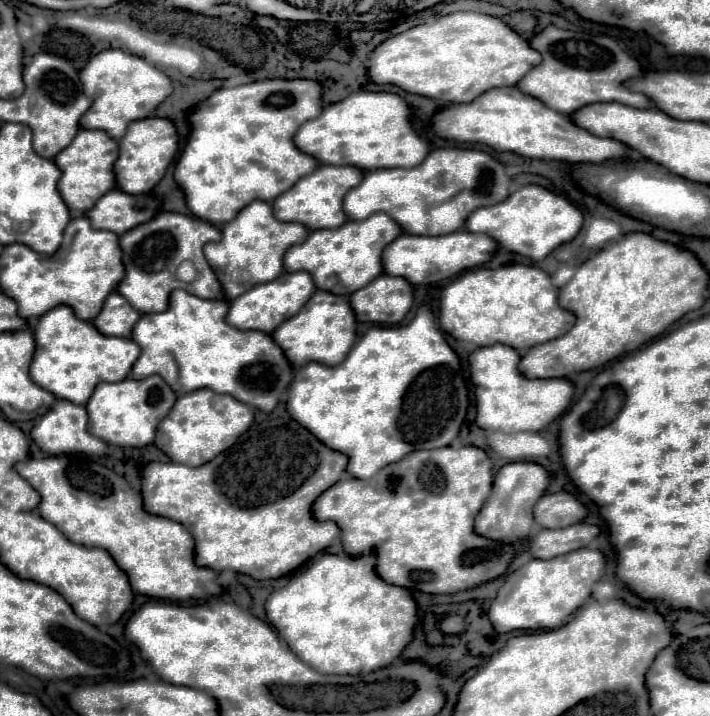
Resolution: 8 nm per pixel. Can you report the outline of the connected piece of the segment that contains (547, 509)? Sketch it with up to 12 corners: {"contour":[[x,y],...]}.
{"contour":[[570,492],[544,494],[534,508],[542,528],[566,528],[586,516]]}

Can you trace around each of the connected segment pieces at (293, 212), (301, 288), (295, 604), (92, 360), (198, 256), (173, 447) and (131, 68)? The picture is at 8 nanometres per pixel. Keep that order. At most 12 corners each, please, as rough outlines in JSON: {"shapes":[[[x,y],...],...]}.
{"shapes":[[[320,164],[272,202],[280,222],[308,230],[346,222],[354,166]],[[284,272],[232,300],[226,322],[270,334],[310,300],[308,272]],[[322,554],[264,610],[320,674],[368,674],[412,640],[416,602]],[[68,306],[34,328],[32,380],[84,404],[124,380],[134,340],[102,336]],[[158,212],[120,236],[116,292],[140,314],[184,288],[222,298],[202,254],[220,230]],[[208,388],[176,398],[154,444],[202,466],[254,420]],[[118,48],[80,70],[88,130],[120,140],[172,94],[162,70]]]}

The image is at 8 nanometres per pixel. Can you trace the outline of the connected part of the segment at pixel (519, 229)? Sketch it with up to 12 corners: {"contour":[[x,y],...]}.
{"contour":[[534,184],[464,230],[544,260],[580,232],[574,204]]}

